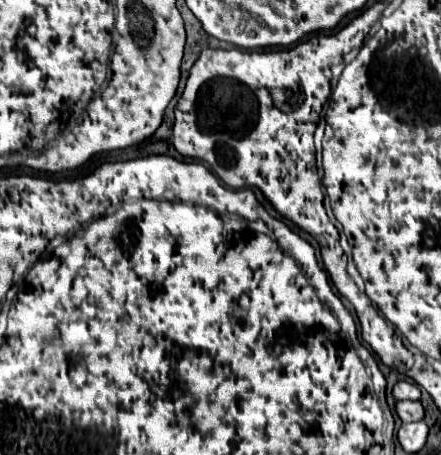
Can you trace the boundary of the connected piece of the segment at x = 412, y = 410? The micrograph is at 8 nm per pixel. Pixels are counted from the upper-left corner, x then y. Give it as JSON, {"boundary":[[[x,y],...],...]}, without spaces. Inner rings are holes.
{"boundary":[[[396,402],[396,412],[402,422],[418,422],[424,418],[424,408],[420,402]]]}

